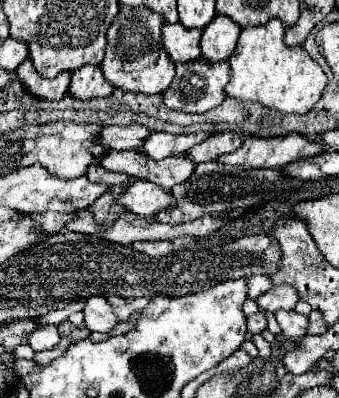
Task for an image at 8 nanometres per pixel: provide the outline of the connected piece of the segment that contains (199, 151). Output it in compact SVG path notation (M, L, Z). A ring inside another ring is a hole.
M213 133L205 139L205 143L197 143L195 147L191 147L191 151L183 153L183 157L191 159L193 163L215 161L219 155L239 149L241 141L243 137L239 133Z

